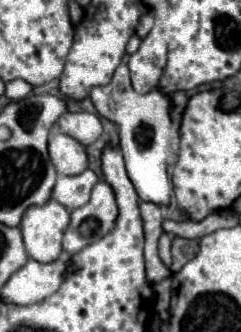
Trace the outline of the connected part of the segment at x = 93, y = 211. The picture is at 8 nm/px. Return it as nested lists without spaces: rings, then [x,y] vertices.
[[[99,180],[91,192],[91,200],[71,212],[71,222],[63,236],[65,252],[75,254],[83,246],[101,240],[115,228],[117,216],[119,208],[115,204],[115,192],[111,192],[111,186],[105,180]]]

